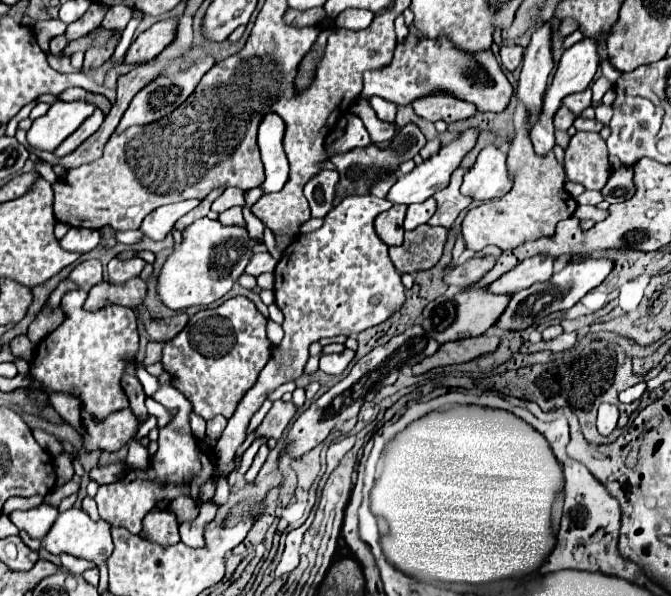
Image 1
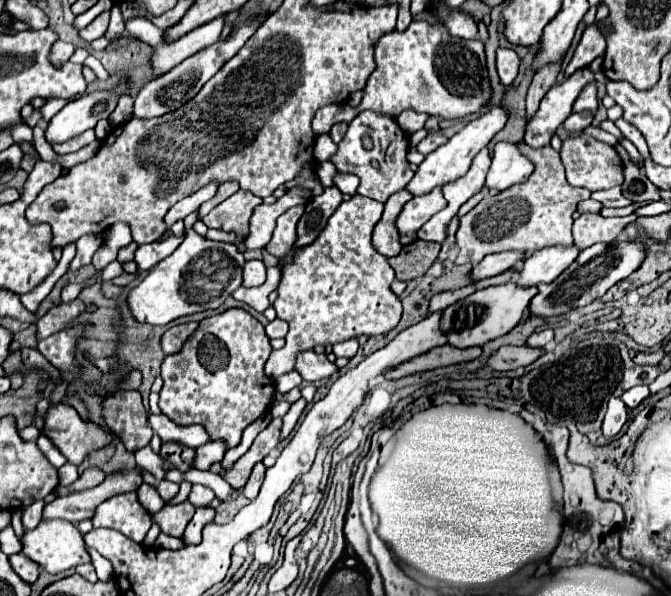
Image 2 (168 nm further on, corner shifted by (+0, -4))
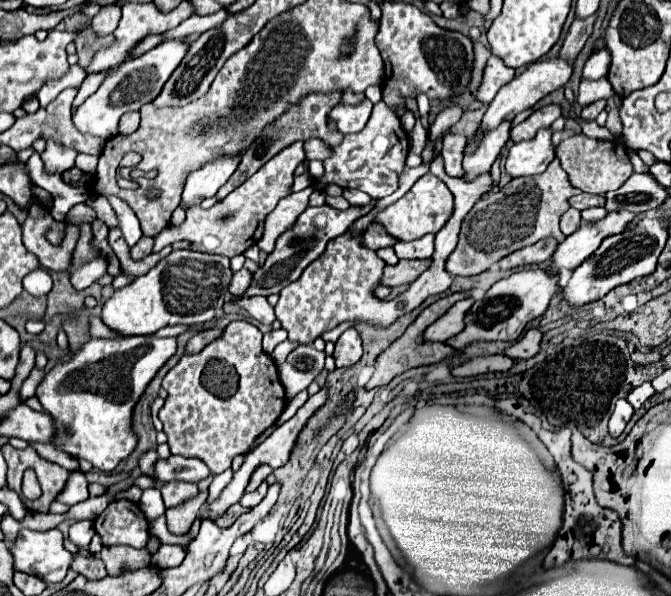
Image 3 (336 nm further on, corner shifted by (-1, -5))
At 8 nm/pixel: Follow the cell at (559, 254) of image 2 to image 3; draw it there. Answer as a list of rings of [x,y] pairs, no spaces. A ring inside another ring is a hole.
[[[610,212],[606,218],[594,224],[582,222],[582,226],[574,234],[566,236],[566,240],[554,250],[548,274],[560,274],[562,270],[574,270],[580,266],[606,236],[622,232],[632,218],[632,212]]]

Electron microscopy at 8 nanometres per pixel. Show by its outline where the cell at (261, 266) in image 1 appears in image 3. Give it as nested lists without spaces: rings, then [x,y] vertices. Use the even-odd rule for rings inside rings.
[[[242,268],[242,270],[234,272],[234,278],[232,278],[232,284],[230,284],[228,290],[230,290],[232,294],[240,296],[240,294],[244,294],[244,292],[248,290],[248,286],[252,284],[252,278],[254,278],[254,274],[252,274],[250,270]]]

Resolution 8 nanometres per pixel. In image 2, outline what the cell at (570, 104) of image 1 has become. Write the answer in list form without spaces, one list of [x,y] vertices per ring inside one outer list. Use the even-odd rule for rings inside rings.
[[[593,81],[579,93],[573,111],[597,111],[597,85]]]

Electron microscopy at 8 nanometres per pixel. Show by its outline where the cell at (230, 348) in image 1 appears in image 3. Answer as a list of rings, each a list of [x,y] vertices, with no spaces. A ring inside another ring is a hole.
[[[246,320],[230,322],[222,336],[204,346],[202,352],[182,356],[180,362],[164,376],[162,388],[168,390],[168,398],[158,416],[164,424],[170,452],[186,458],[202,458],[214,474],[230,468],[232,458],[244,454],[254,438],[278,420],[286,404],[276,364],[262,350],[262,332]]]

